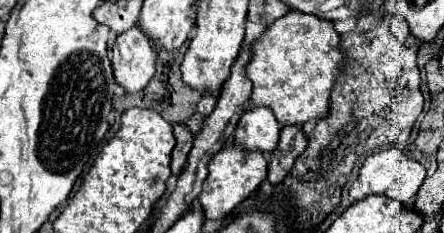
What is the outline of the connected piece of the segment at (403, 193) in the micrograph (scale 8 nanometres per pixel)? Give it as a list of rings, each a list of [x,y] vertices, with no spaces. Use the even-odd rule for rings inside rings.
[[[390,147],[390,149],[378,151],[378,153],[366,157],[366,161],[358,173],[358,179],[350,187],[350,197],[354,201],[360,201],[360,199],[376,193],[376,195],[388,195],[388,197],[400,201],[402,205],[410,205],[408,201],[412,195],[418,193],[420,185],[424,183],[424,177],[426,177],[426,169],[416,159],[408,157],[398,147]]]

